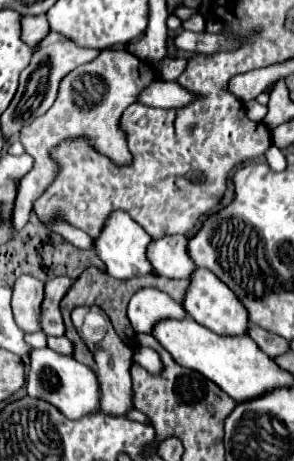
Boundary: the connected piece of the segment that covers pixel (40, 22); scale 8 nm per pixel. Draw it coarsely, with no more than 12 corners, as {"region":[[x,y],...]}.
{"region":[[24,16],[20,20],[28,46],[36,44],[50,30],[46,16]]}

